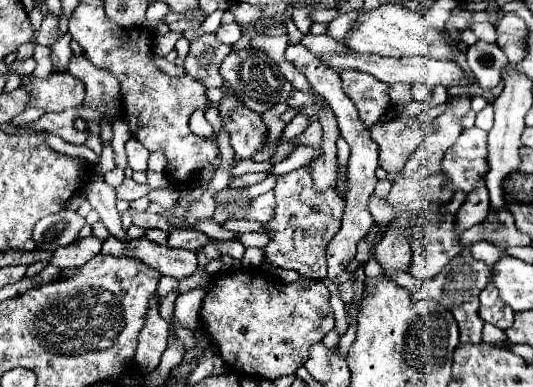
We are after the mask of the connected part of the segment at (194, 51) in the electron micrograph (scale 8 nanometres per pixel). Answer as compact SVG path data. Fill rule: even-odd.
M205 34L191 42L185 58L185 73L202 83L206 88L223 87L224 80L219 68L231 46L217 42L215 34Z

